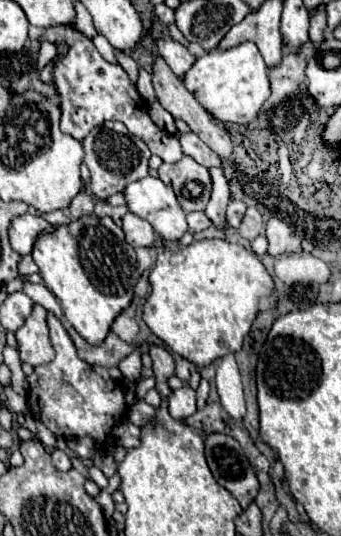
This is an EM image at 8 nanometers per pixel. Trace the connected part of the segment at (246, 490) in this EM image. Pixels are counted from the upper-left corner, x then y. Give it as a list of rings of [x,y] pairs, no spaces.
[[[211,432],[205,436],[205,456],[215,480],[247,508],[257,496],[259,482],[239,442],[223,432]]]

